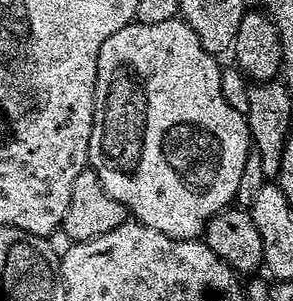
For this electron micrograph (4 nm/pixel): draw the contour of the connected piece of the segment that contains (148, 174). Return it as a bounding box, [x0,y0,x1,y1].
[88,17,253,239]

